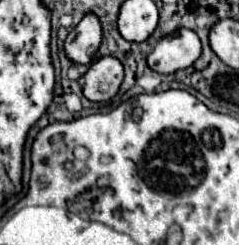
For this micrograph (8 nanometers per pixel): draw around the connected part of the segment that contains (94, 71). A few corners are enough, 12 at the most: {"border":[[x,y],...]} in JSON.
{"border":[[104,56],[84,74],[84,96],[110,100],[124,78],[124,66]]}

